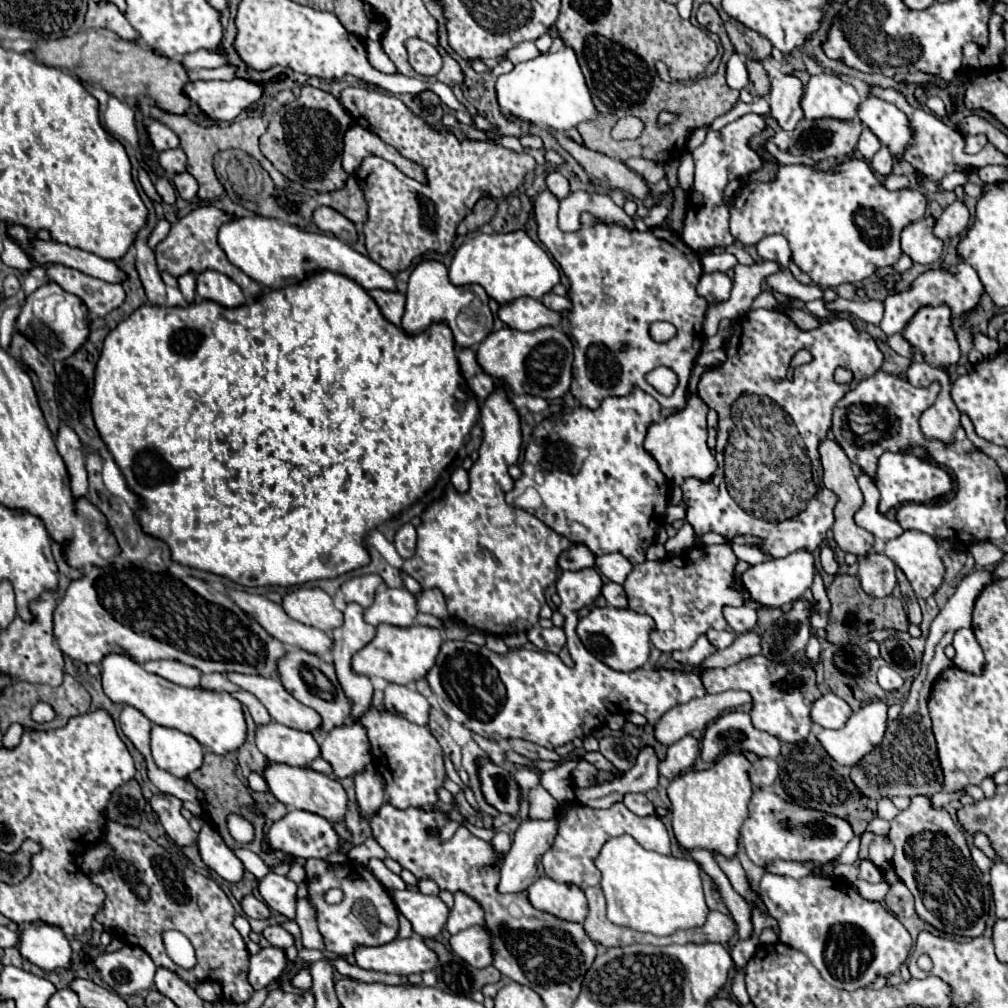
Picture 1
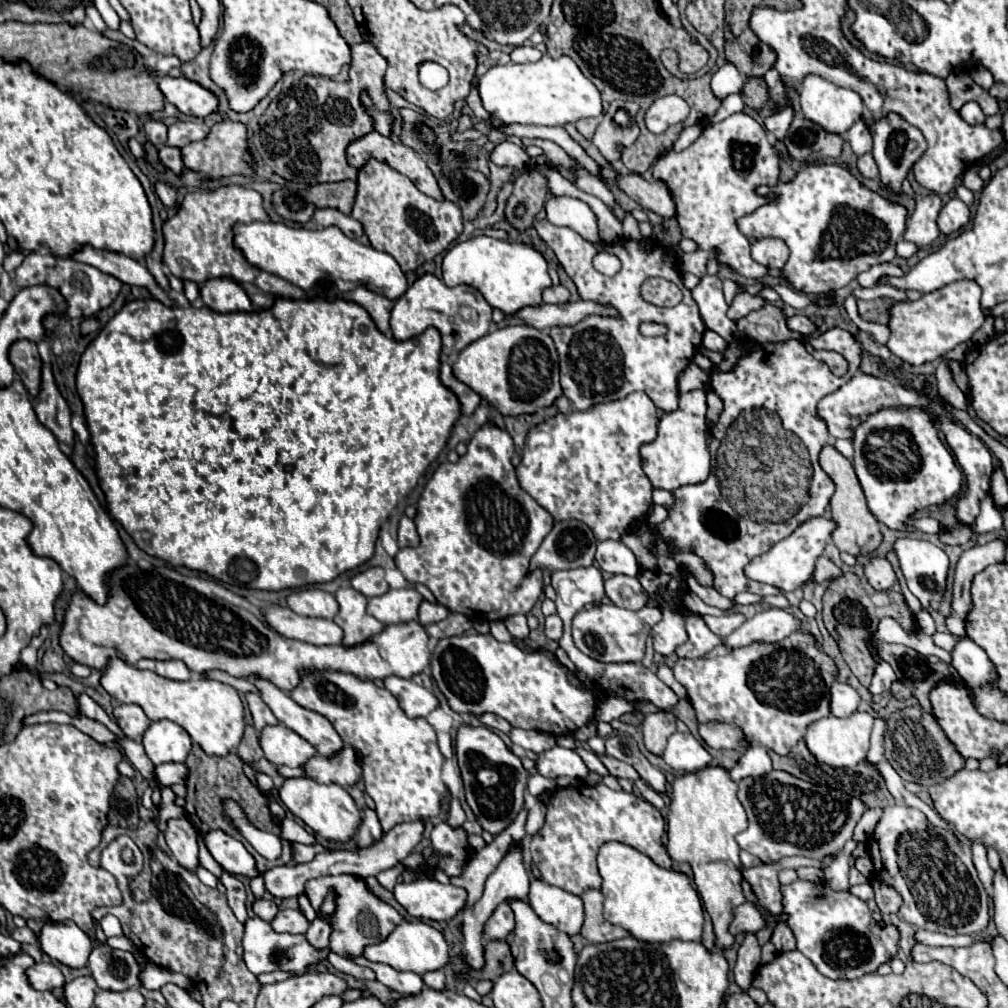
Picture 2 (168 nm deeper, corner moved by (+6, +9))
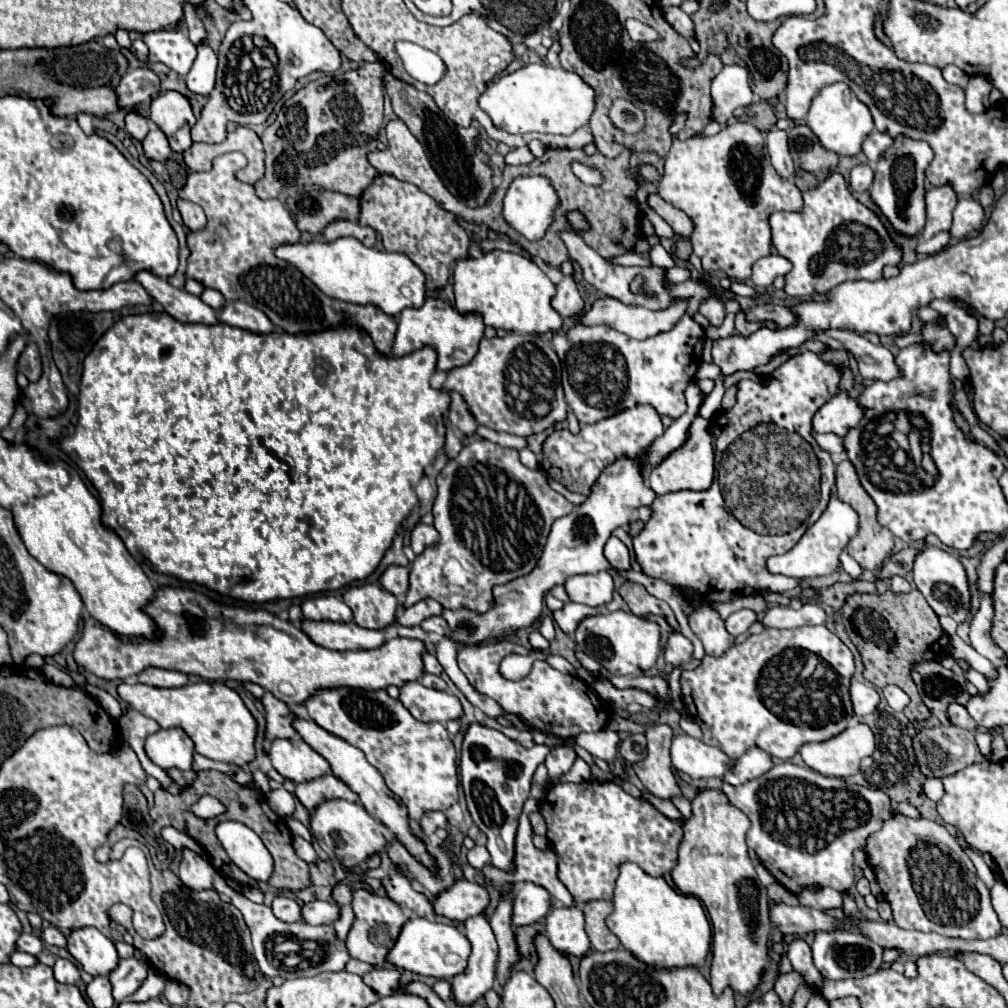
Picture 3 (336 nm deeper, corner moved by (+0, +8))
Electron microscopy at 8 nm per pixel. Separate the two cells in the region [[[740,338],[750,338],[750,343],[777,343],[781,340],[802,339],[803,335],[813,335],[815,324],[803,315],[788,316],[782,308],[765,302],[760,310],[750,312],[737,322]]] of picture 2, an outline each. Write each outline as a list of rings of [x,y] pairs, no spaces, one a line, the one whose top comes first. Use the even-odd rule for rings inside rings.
[[[765,302],[760,310],[750,312],[737,322],[740,338],[750,338],[750,343],[777,343],[781,340],[802,339],[803,335],[788,328],[788,316],[782,308]]]
[[[803,315],[790,316],[787,320],[788,328],[799,332],[800,335],[813,335],[817,330],[815,324]]]

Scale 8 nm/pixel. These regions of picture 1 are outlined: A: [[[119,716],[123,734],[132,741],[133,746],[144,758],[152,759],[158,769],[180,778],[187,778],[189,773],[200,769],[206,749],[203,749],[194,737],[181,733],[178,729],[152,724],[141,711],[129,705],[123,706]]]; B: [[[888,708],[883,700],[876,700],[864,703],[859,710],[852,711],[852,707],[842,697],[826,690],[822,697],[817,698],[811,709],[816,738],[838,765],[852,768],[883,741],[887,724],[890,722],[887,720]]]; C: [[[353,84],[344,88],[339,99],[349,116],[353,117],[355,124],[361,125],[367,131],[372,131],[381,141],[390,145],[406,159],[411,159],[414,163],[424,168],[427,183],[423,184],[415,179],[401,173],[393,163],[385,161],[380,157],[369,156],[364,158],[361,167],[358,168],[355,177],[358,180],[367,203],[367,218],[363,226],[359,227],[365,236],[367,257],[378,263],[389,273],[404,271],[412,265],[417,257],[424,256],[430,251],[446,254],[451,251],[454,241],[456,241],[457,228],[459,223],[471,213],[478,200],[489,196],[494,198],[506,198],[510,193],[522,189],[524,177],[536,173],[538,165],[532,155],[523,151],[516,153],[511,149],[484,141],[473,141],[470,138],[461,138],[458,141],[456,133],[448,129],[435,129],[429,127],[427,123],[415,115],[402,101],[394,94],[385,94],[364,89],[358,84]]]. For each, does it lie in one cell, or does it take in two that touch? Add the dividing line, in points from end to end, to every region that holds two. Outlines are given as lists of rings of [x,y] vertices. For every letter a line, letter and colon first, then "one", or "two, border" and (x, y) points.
A: two, border (152, 724), (150, 729), (150, 758)
B: two, border (853, 711), (842, 728), (816, 727)
C: one

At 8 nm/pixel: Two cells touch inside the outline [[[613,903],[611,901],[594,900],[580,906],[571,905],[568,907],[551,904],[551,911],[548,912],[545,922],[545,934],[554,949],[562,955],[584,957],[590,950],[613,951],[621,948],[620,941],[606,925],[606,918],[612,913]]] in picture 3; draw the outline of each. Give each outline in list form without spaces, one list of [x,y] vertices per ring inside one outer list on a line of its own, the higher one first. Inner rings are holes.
[[[594,900],[580,904],[584,914],[585,931],[590,939],[591,950],[613,951],[621,948],[620,941],[606,925],[606,918],[612,913],[611,901]]]
[[[551,904],[544,922],[548,941],[562,955],[582,958],[591,950],[584,914],[577,904],[568,907]]]

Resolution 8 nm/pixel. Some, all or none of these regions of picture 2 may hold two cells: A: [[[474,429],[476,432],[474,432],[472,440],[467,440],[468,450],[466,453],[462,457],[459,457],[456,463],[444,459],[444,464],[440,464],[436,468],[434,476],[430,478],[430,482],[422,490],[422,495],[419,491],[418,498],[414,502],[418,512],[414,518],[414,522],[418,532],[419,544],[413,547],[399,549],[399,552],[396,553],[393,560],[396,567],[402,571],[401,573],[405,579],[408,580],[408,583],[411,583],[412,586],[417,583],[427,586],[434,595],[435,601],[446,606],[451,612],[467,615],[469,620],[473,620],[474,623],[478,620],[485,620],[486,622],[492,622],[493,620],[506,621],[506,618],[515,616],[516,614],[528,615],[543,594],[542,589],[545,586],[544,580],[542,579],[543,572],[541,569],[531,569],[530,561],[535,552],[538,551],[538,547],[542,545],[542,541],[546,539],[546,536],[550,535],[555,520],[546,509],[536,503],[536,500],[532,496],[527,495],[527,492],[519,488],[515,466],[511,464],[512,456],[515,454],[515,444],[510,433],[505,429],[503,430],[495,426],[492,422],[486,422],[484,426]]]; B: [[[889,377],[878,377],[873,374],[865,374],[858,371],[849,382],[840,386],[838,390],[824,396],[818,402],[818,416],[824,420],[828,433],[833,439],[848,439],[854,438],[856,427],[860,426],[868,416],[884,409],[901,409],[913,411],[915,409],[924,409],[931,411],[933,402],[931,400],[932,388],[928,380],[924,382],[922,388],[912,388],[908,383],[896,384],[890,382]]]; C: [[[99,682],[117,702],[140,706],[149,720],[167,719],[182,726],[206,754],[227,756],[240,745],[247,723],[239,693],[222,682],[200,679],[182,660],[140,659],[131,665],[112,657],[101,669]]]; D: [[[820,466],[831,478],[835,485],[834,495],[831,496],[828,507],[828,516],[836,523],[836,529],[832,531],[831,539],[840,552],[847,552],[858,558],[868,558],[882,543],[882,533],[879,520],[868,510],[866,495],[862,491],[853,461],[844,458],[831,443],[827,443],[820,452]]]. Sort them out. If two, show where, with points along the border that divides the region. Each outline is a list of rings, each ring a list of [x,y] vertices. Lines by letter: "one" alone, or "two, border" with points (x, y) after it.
A: one
B: one
C: two, border (135, 664), (137, 667), (150, 669), (170, 679), (184, 680), (194, 675)
D: one

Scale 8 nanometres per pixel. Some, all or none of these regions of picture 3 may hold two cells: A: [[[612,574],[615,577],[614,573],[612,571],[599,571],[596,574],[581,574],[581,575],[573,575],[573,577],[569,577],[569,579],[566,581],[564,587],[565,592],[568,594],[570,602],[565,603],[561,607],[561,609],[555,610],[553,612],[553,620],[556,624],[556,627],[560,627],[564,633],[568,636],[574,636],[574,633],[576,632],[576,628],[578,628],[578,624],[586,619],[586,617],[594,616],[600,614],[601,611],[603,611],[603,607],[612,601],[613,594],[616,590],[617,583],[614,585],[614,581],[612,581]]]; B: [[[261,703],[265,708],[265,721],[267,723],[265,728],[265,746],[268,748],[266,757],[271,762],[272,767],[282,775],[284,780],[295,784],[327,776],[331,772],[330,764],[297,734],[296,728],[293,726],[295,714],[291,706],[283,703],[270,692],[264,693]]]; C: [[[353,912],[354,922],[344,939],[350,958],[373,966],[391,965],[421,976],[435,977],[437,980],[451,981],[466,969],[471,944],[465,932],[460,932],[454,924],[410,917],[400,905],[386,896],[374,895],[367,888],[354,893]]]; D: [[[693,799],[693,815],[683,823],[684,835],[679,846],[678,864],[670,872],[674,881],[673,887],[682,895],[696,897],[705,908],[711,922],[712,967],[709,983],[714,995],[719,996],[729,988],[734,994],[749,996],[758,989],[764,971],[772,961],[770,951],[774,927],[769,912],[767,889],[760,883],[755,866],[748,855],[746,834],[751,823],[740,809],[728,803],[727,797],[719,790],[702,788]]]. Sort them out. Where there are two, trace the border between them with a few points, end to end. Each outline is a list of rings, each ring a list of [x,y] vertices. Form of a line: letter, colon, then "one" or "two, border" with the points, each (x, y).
A: two, border (570, 602), (579, 602), (601, 608)
B: two, border (298, 735), (291, 739), (276, 738), (267, 747)
C: two, border (410, 917), (401, 927), (397, 939), (386, 955), (388, 964)
D: one

